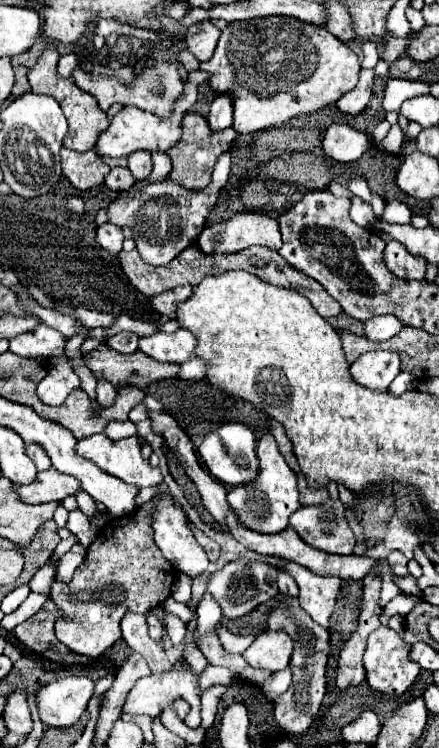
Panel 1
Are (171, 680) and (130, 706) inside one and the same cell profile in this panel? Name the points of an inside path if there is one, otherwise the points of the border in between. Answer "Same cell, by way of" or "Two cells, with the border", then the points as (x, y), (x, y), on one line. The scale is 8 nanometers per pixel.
Same cell, by way of (155, 689)

